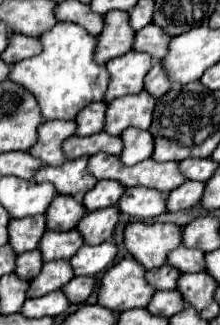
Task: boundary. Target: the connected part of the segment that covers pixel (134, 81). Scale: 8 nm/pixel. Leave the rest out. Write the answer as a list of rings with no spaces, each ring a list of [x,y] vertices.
[[[129,51],[121,57],[107,61],[109,71],[109,87],[103,95],[103,103],[111,103],[113,99],[125,95],[137,95],[143,91],[143,79],[153,65],[153,57],[147,53]]]

